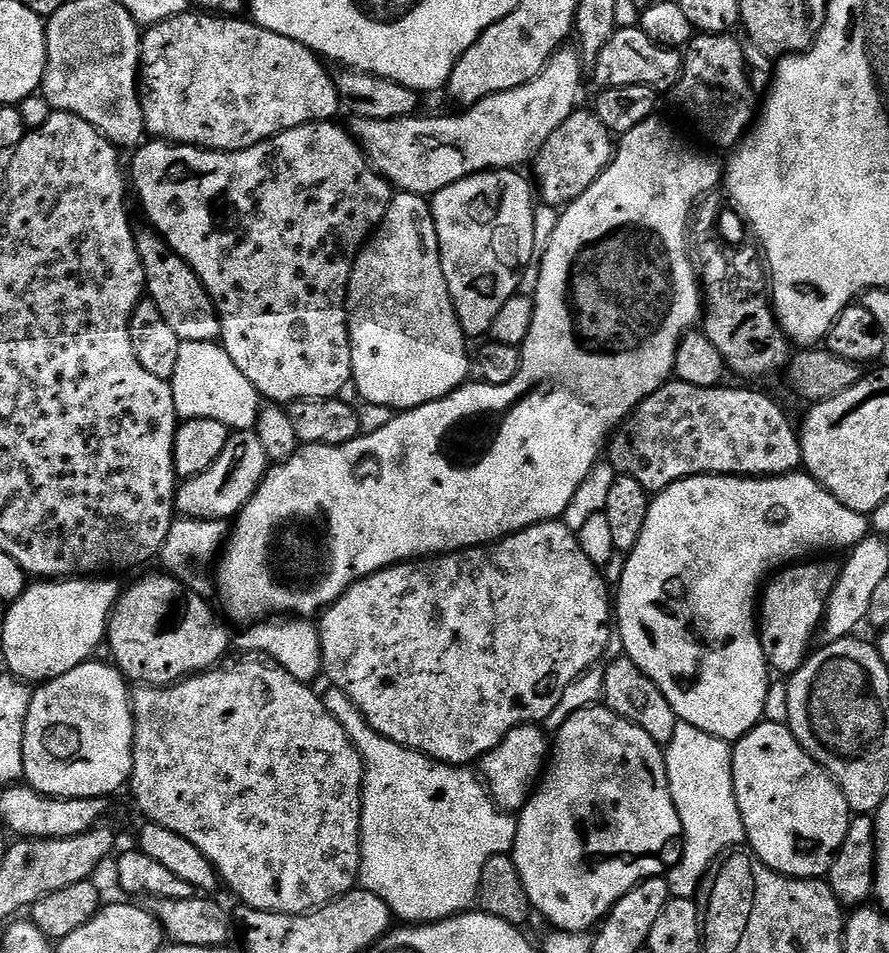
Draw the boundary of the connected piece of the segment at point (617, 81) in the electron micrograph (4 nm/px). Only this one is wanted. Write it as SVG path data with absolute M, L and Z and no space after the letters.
M639 26L621 27L612 35L610 42L606 42L594 65L596 80L601 89L645 84L657 90L671 90L680 81L680 73L683 70L683 55L677 49L663 48L654 43Z

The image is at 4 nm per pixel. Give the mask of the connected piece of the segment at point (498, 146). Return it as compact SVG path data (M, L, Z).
M569 46L561 47L559 52L552 55L552 60L547 64L540 74L533 78L530 82L526 82L522 86L518 86L514 90L506 90L499 92L493 96L488 96L484 100L480 100L477 104L471 105L461 116L422 116L422 114L415 114L410 116L403 116L397 120L367 120L365 118L356 118L353 124L350 124L350 131L356 137L356 143L364 149L365 156L368 157L373 168L392 185L393 189L402 192L416 192L425 198L431 197L437 192L441 192L446 186L450 186L454 182L458 182L467 176L473 176L479 172L491 172L493 170L512 170L517 166L516 164L524 164L533 159L541 150L544 143L550 138L550 134L554 134L554 130L558 130L558 126L562 126L562 122L566 122L566 118L570 118L572 112L577 111L580 100L580 83L584 80L584 71L586 65L582 59L581 53L575 47Z

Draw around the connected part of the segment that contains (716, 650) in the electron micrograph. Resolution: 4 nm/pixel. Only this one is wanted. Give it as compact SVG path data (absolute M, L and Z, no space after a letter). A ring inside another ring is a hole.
M800 470L789 472L787 476L691 476L674 482L670 487L655 493L654 499L649 503L646 526L642 526L642 538L638 538L638 546L627 553L625 560L628 561L620 572L620 589L617 592L615 589L614 592L614 620L618 625L618 635L624 643L624 656L634 661L656 683L658 690L666 694L666 702L670 702L677 721L698 726L698 730L719 740L741 740L750 729L764 720L766 694L770 683L770 669L758 631L758 597L762 592L762 585L770 574L793 562L811 557L808 556L811 552L820 552L823 548L851 550L868 535L870 520L865 513L842 506L842 502L831 496L813 476Z

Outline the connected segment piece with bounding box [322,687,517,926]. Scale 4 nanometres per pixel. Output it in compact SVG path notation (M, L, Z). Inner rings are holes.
M329 687L327 691L328 693L323 693L322 696L326 710L339 722L342 730L346 730L348 737L356 743L356 748L360 751L360 757L364 759L364 787L362 789L364 801L362 802L362 818L360 819L359 887L370 890L370 894L378 894L378 898L382 898L382 902L386 902L386 906L390 906L393 917L408 926L413 924L436 924L440 920L448 920L452 916L459 916L460 913L469 911L477 903L480 895L482 869L486 867L486 862L490 862L490 858L495 856L506 856L511 853L516 841L517 817L496 805L492 793L488 791L483 779L471 767L443 764L441 760L431 760L429 756L423 756L421 752L415 752L413 748L407 748L382 734L378 734L368 725L368 720L358 710L358 706L354 706L354 702L347 694L334 687Z

